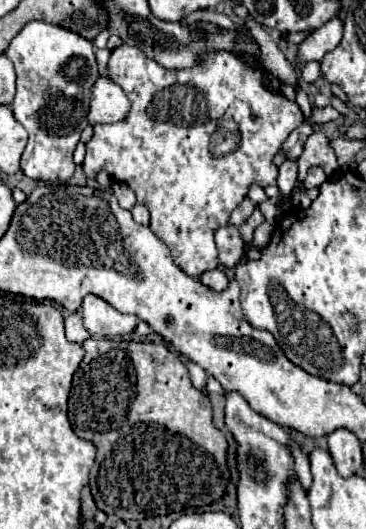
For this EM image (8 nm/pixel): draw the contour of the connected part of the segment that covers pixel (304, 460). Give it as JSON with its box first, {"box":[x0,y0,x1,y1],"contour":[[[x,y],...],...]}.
{"box":[290,440,312,490],"contour":[[[296,440],[290,442],[290,452],[292,452],[292,458],[294,458],[294,472],[300,480],[300,484],[304,486],[304,490],[310,488],[310,482],[312,482],[312,474],[310,474],[310,462],[308,462],[308,456],[304,456],[302,448],[298,446]]]}

